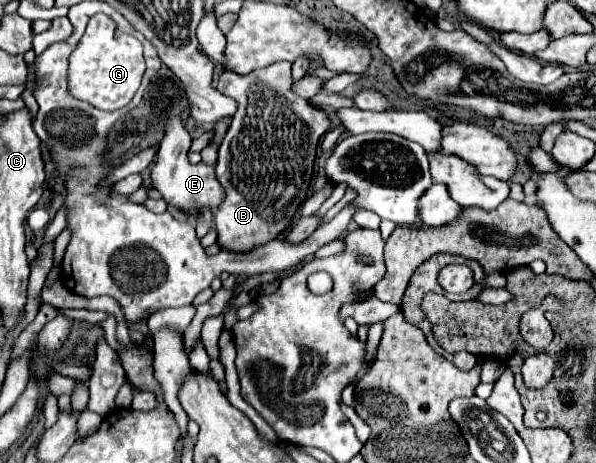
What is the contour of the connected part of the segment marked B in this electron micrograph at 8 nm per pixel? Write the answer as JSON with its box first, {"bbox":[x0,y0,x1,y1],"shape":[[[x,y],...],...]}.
{"bbox":[214,62,332,252],"shape":[[[276,62],[268,68],[250,72],[248,76],[240,76],[230,70],[224,70],[218,76],[216,88],[238,102],[238,112],[220,144],[216,162],[216,176],[226,190],[226,200],[214,212],[218,246],[222,250],[248,252],[278,238],[288,230],[294,214],[306,200],[306,192],[314,172],[318,140],[332,128],[332,120],[322,108],[310,104],[306,98],[296,96],[296,92],[292,92],[290,66],[290,62]]]}

